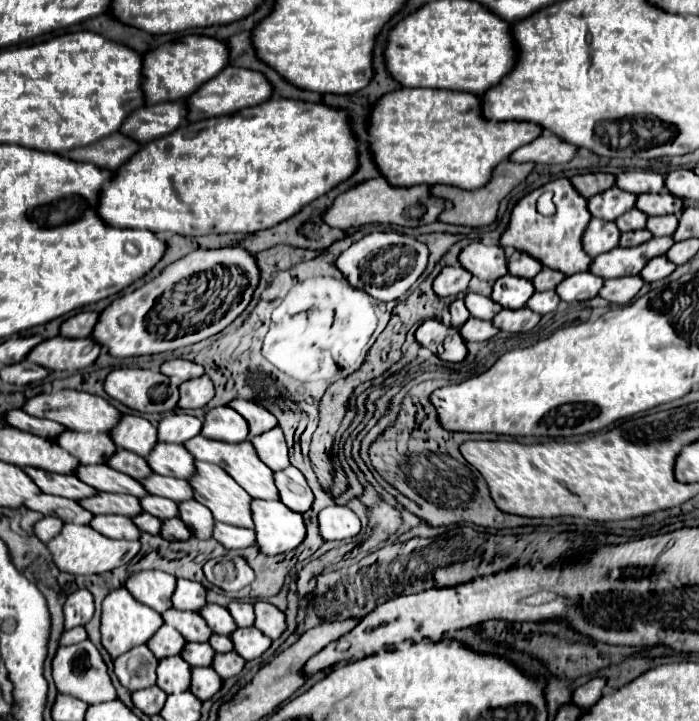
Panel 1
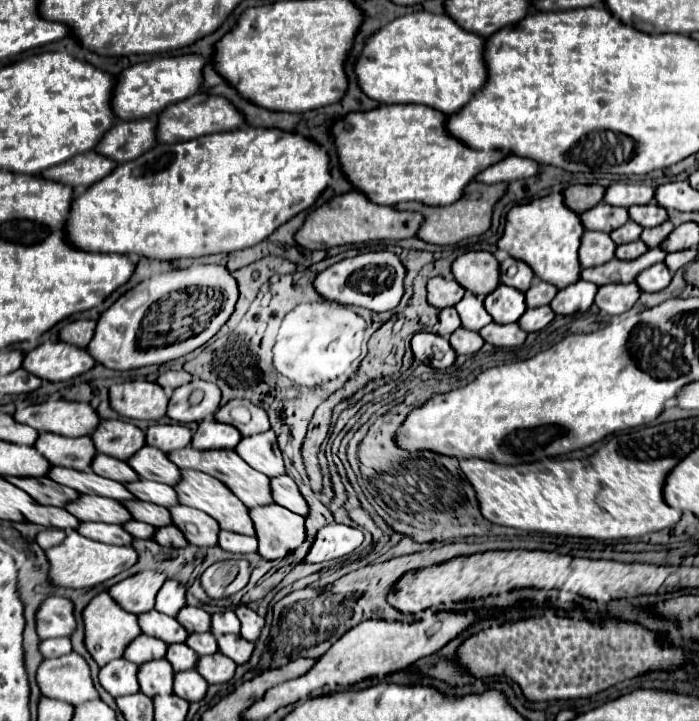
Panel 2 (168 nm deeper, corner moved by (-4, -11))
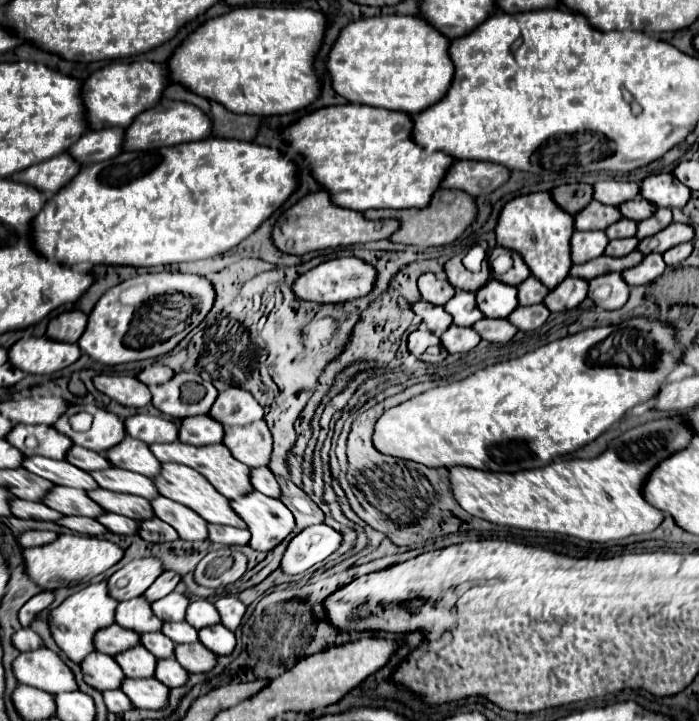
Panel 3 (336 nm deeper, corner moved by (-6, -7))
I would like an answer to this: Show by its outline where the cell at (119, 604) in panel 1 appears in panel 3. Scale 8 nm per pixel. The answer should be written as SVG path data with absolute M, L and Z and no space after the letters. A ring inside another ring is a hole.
M91 583L81 591L67 597L57 609L51 611L51 629L57 645L69 655L69 659L81 663L89 653L95 651L95 631L115 623L117 601L107 593L107 583Z

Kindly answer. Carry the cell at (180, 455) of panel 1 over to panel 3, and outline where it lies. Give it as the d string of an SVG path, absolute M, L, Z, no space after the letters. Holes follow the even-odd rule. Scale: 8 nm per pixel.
M123 439L117 447L113 447L107 453L107 459L115 463L115 467L129 469L147 477L155 477L161 471L161 461L151 455L151 449L147 443L139 439Z

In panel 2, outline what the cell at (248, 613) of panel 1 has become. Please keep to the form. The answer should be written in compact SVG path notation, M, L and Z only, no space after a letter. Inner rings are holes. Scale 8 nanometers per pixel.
M223 611L223 613L213 613L211 615L211 633L217 635L225 635L225 633L237 633L239 631L239 623L237 617L233 615L233 611Z

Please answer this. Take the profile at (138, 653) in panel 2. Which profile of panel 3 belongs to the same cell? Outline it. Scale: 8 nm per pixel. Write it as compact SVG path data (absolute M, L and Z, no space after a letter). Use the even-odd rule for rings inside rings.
M119 625L105 627L105 629L101 629L95 635L95 647L97 647L97 651L107 653L111 657L119 655L119 651L127 651L127 649L137 647L137 645L139 645L139 633L127 631L123 627L119 627Z

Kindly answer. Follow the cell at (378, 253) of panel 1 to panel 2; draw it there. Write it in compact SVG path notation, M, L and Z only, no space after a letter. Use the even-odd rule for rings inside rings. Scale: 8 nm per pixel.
M373 251L351 259L343 259L327 267L315 277L313 287L325 301L359 305L371 311L391 311L399 305L403 297L403 277L405 277L405 267L395 253Z

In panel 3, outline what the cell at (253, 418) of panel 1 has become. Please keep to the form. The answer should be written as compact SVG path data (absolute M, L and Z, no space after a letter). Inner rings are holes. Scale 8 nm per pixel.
M229 387L219 393L209 415L223 427L247 425L263 419L263 407L253 399L249 391L243 391L241 387Z

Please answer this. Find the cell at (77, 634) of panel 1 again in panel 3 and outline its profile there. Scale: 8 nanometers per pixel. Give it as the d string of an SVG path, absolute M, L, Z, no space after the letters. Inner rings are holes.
M21 629L19 633L13 635L13 641L15 641L17 649L21 649L21 651L35 651L35 649L43 647L41 635L31 629Z

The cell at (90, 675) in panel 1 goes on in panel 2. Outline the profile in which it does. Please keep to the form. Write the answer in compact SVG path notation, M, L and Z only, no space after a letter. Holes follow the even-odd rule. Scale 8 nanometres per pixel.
M73 651L55 659L43 659L37 667L35 681L45 697L61 699L71 705L99 699L89 675L89 665Z

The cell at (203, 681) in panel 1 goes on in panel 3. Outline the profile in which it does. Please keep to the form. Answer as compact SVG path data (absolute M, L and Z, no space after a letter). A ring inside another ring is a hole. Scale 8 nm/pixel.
M161 659L157 661L155 677L167 687L183 687L189 681L189 671L179 667L175 659Z

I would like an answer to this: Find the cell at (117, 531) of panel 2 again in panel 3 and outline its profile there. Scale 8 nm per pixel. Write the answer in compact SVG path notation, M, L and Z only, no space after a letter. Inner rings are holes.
M63 517L57 521L57 525L63 525L81 535L93 535L93 537L107 533L107 527L103 527L97 519L91 519L91 517Z

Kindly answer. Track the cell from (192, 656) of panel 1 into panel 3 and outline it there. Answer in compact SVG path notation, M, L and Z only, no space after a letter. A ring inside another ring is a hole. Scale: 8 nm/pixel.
M143 633L141 645L149 649L157 659L171 659L175 657L175 643L167 639L163 633Z

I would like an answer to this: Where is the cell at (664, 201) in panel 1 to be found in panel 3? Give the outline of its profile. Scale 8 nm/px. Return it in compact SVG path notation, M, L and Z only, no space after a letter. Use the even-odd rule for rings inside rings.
M635 199L631 203L623 203L619 205L619 211L623 213L623 217L633 219L633 221L643 221L647 217L651 217L655 213L655 207L647 201L647 199Z

